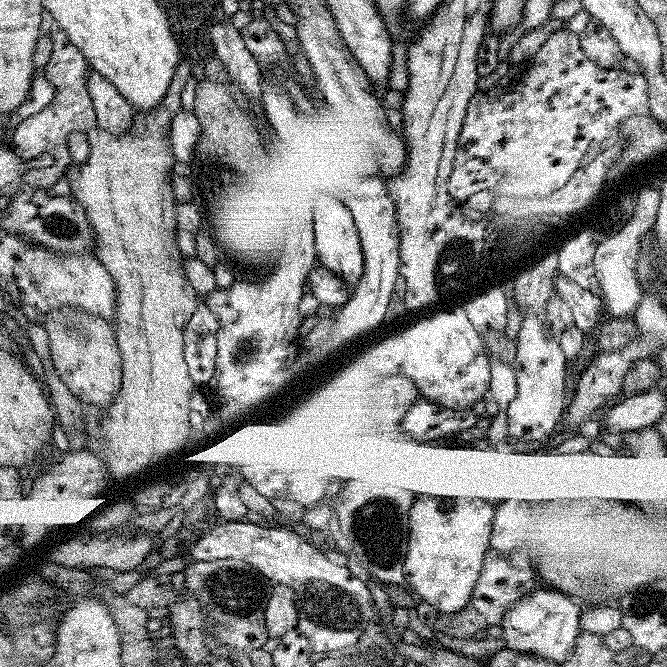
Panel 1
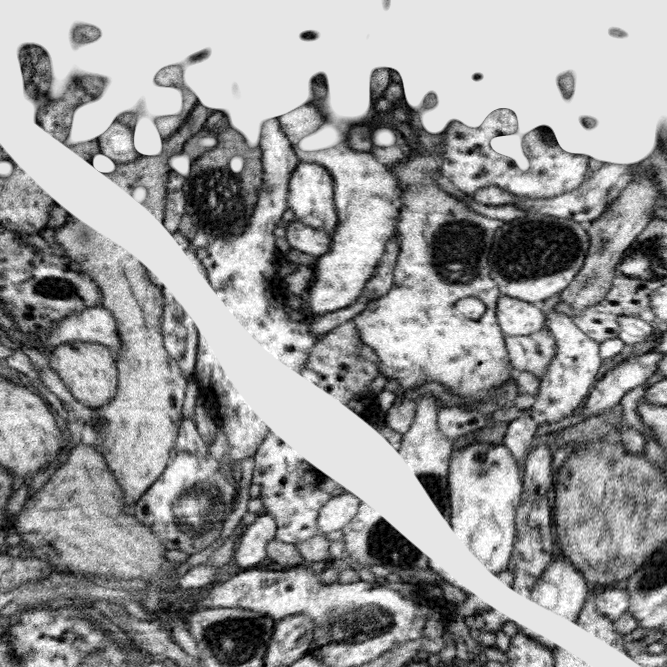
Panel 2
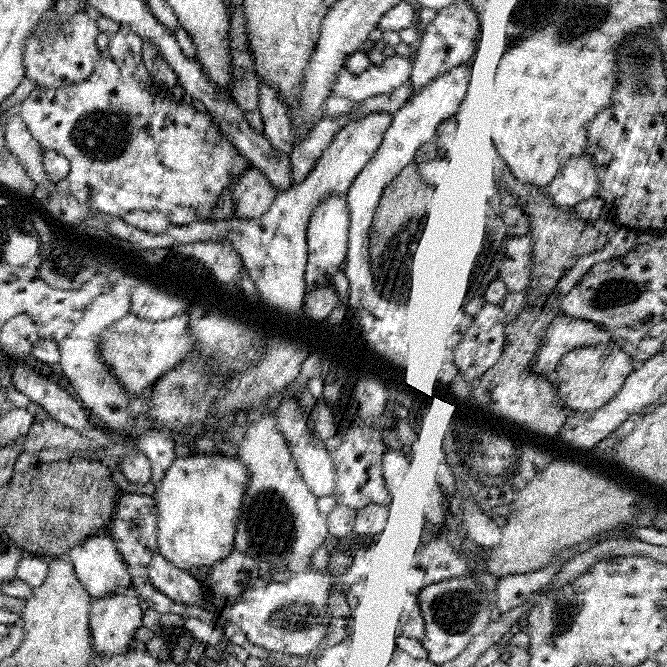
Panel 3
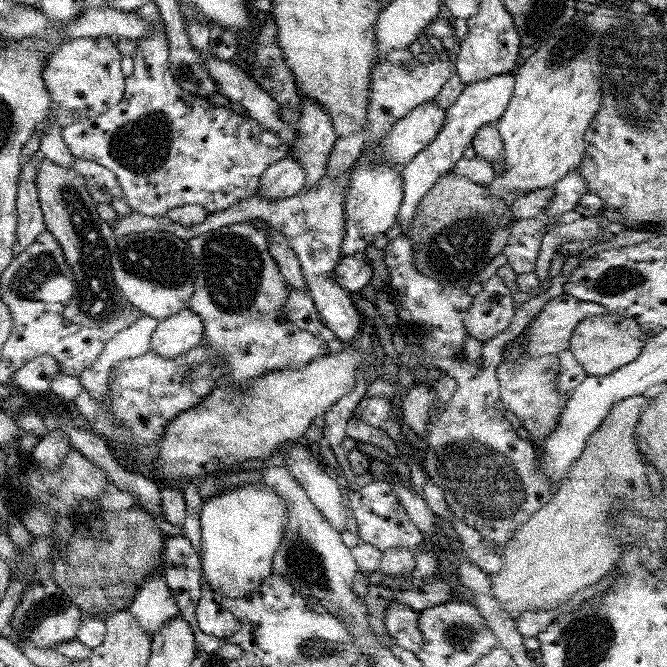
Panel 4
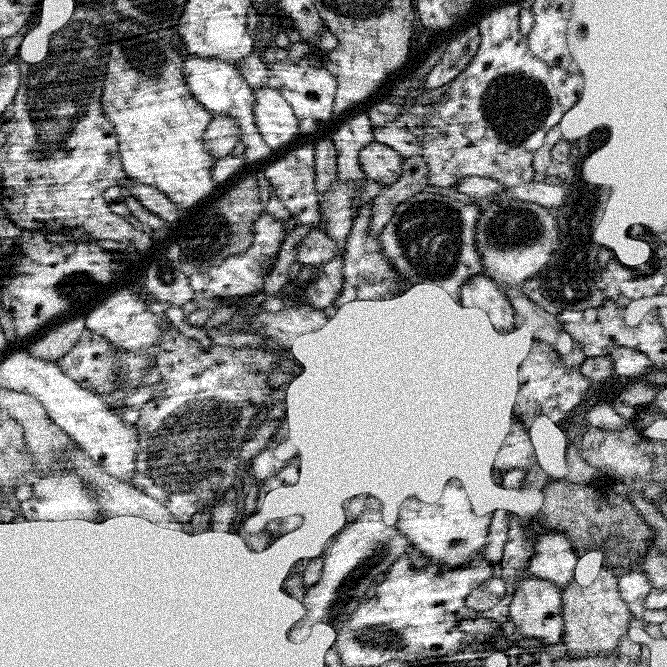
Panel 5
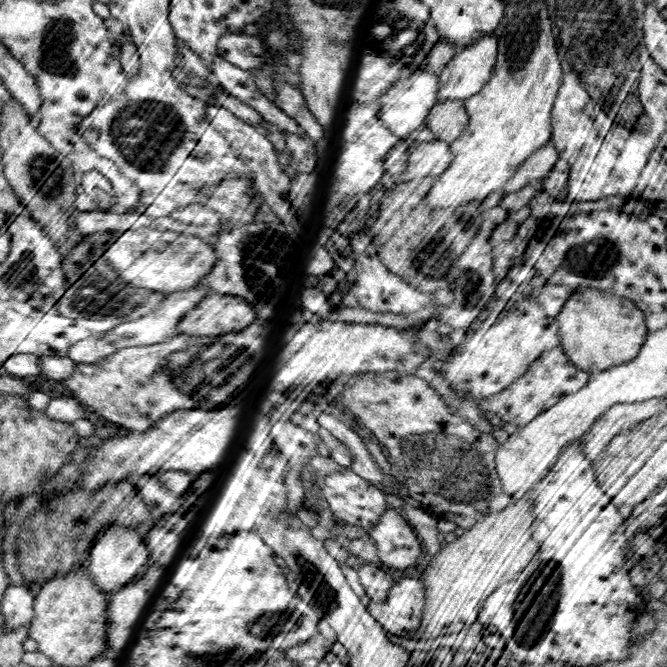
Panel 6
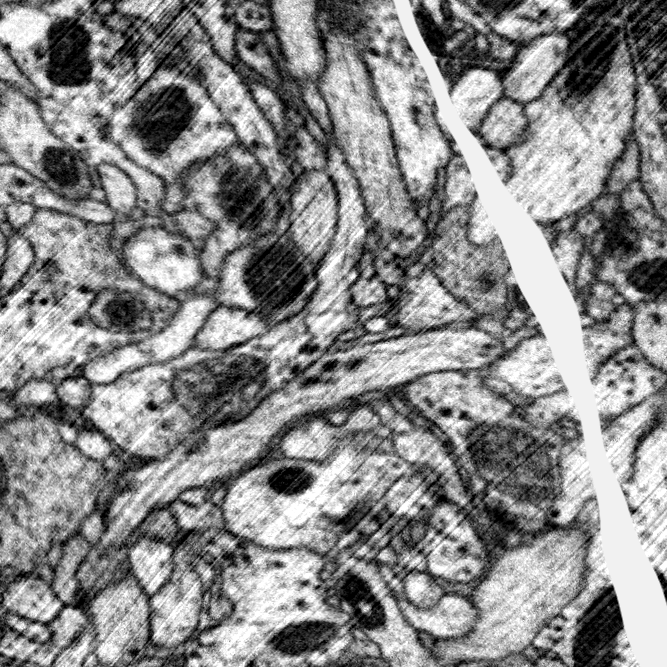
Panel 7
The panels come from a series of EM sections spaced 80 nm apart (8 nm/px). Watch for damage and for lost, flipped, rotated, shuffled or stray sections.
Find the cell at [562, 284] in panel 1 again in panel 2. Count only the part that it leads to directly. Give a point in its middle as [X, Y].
[635, 330]

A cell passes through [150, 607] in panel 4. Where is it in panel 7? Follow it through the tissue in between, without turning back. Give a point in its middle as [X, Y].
[153, 562]

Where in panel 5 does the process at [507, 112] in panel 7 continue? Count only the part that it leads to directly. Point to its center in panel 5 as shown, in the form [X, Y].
[222, 137]

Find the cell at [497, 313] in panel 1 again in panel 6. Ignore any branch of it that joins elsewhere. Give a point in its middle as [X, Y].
[221, 314]

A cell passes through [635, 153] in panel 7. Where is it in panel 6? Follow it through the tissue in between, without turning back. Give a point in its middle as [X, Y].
[537, 166]

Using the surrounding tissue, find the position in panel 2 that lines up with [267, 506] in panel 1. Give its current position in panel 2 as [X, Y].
[285, 548]

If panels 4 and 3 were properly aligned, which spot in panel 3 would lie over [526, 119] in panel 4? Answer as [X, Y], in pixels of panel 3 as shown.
[514, 114]

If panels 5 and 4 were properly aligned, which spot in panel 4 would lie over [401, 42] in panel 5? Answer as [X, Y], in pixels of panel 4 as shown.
[282, 6]

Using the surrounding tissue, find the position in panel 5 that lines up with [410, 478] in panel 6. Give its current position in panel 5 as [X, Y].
[233, 455]

